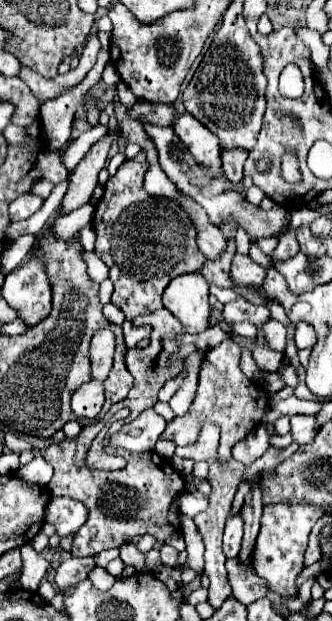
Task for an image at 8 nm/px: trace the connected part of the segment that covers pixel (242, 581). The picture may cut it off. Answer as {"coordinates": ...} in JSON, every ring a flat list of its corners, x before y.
{"coordinates":[[230,558,226,561,226,569,230,575,230,585,232,585,232,595,240,599,240,603,250,605,252,601,264,597,268,593,268,583,262,581,254,573,246,573,240,569,238,559]]}

